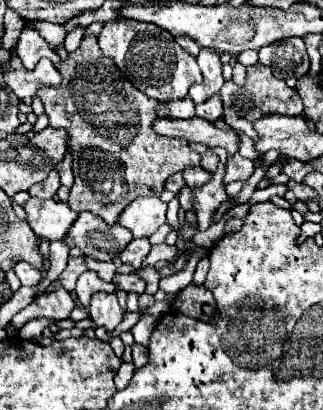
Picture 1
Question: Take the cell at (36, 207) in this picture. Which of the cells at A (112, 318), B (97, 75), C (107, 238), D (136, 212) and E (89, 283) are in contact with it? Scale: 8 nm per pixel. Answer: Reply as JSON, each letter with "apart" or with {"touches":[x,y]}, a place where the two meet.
{"A":"apart","B":{"touches":[71,207]},"C":{"touches":[72,224]},"D":"apart","E":"apart"}

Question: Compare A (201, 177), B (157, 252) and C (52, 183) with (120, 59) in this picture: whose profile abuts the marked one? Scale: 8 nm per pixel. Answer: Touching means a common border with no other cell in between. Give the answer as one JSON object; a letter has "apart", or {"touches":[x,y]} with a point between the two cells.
{"A":"apart","B":"apart","C":"apart"}

